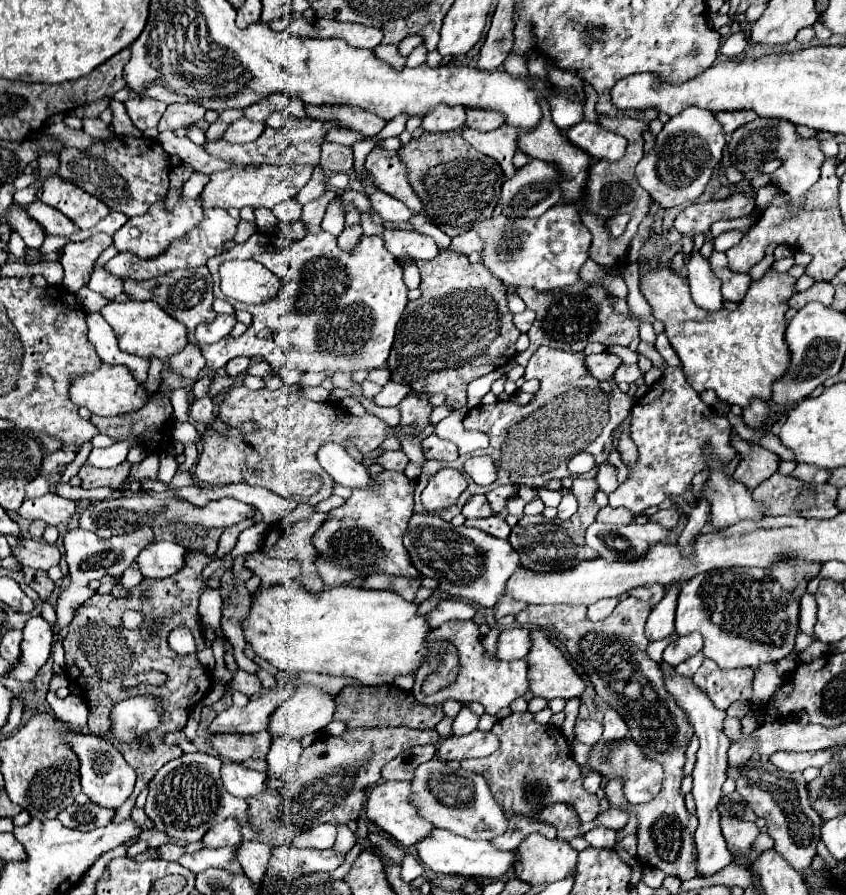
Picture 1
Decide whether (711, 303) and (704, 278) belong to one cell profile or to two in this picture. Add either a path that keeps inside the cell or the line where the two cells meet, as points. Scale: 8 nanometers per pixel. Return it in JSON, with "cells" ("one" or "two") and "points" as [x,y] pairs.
{"cells":"one","points":[[706,291]]}

